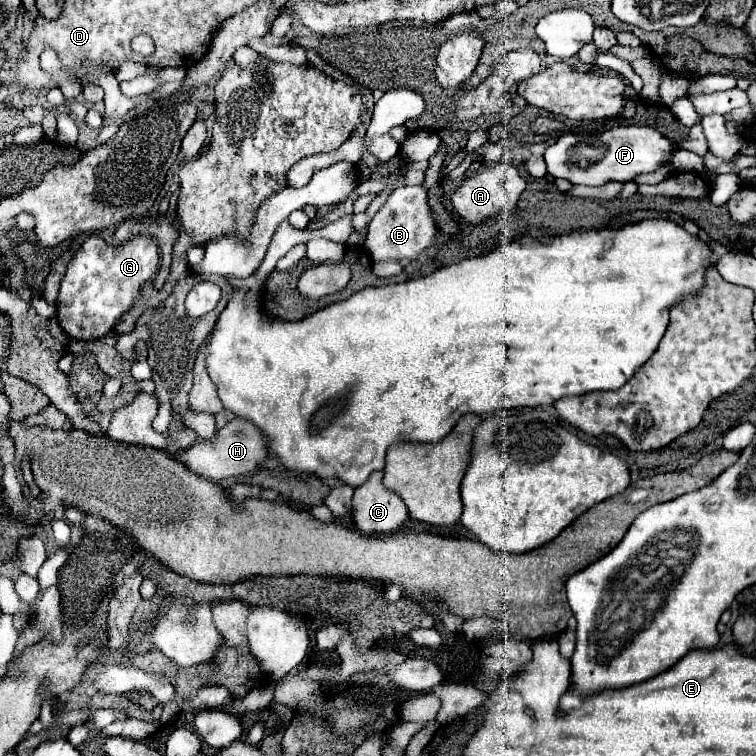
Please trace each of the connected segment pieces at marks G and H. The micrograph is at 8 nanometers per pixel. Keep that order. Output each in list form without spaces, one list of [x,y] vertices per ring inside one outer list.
[[[90,235],[68,263],[66,275],[60,283],[56,307],[64,333],[82,341],[100,339],[112,333],[120,317],[134,307],[142,285],[156,275],[158,263],[158,247],[150,235],[136,235],[120,245],[112,245],[98,235]]]
[[[236,417],[216,433],[216,441],[212,439],[212,441],[194,443],[190,449],[186,449],[186,453],[178,455],[178,461],[182,461],[196,475],[202,475],[210,481],[240,477],[240,475],[252,473],[260,463],[264,463],[268,459],[270,451],[268,451],[266,441],[268,441],[266,435],[262,431],[258,431],[258,427],[252,421]]]

